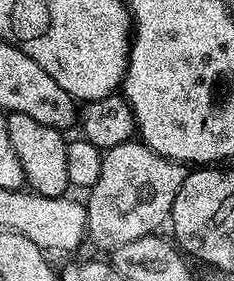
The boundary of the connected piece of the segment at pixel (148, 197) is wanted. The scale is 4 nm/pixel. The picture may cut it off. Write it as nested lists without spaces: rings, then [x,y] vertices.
[[[141,141],[105,148],[100,177],[96,177],[96,185],[88,189],[90,196],[84,199],[89,242],[113,253],[120,245],[128,245],[128,241],[155,234],[158,226],[169,220],[176,193],[180,193],[187,174],[183,164],[162,157]]]

